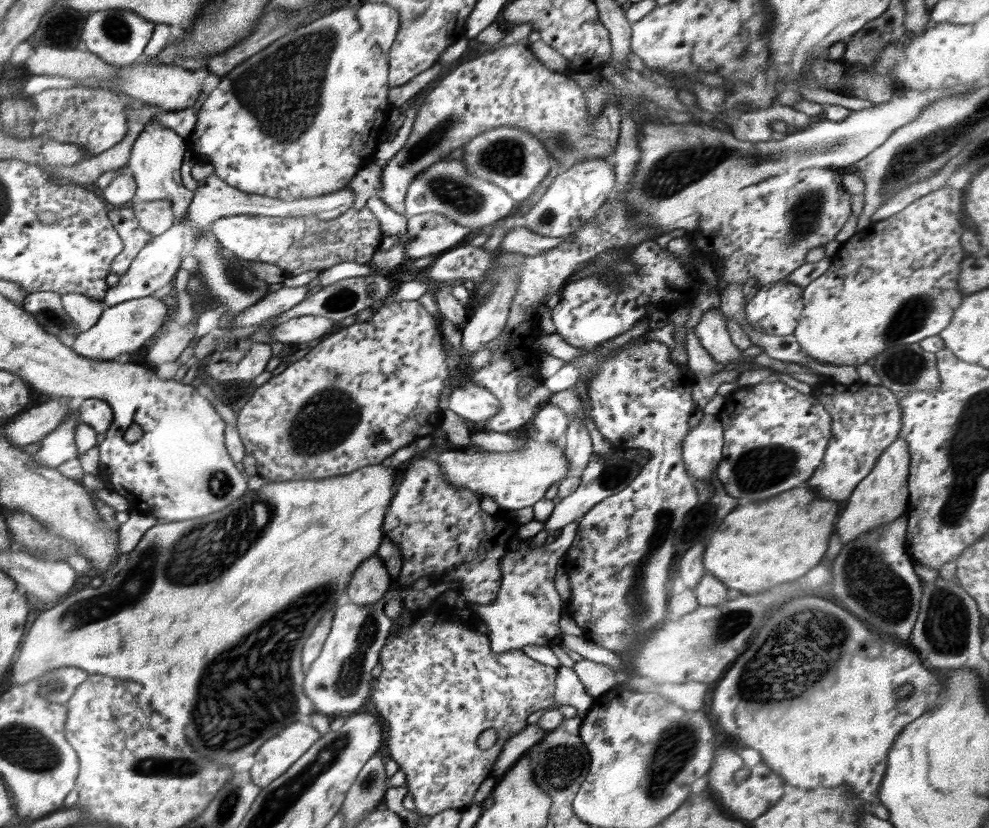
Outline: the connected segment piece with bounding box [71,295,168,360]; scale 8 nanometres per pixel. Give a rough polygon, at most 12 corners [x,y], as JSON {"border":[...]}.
{"border":[[152,295],[104,308],[71,347],[92,359],[138,350],[168,316]]}

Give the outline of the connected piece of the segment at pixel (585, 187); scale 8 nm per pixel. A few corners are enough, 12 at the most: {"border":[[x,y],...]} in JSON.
{"border":[[612,160],[560,172],[519,223],[559,238],[586,225],[614,190]]}

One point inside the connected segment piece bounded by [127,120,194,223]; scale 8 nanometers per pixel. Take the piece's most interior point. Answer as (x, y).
(155, 159)

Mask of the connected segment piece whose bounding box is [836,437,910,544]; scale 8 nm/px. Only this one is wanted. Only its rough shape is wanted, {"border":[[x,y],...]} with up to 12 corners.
{"border":[[896,437],[851,492],[842,544],[907,512],[910,452]]}

